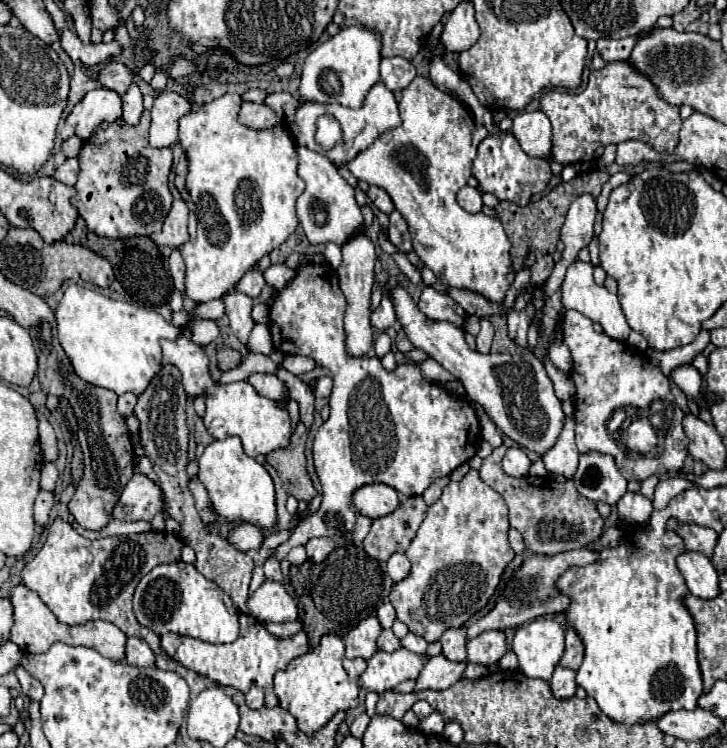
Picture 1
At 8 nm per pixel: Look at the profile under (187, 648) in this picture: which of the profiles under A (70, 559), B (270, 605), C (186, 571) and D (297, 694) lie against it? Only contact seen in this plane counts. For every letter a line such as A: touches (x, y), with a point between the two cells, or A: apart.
A: touches (163, 649)
B: touches (254, 617)
C: touches (202, 639)
D: touches (284, 670)

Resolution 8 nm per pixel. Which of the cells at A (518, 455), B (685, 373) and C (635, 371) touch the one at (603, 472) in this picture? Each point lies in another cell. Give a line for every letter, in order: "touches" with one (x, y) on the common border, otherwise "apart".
A: apart
B: apart
C: touches (611, 458)

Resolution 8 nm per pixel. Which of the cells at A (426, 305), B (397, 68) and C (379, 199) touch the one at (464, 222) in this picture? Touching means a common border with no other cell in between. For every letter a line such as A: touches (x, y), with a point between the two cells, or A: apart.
A: touches (438, 289)
B: touches (410, 82)
C: touches (386, 193)

